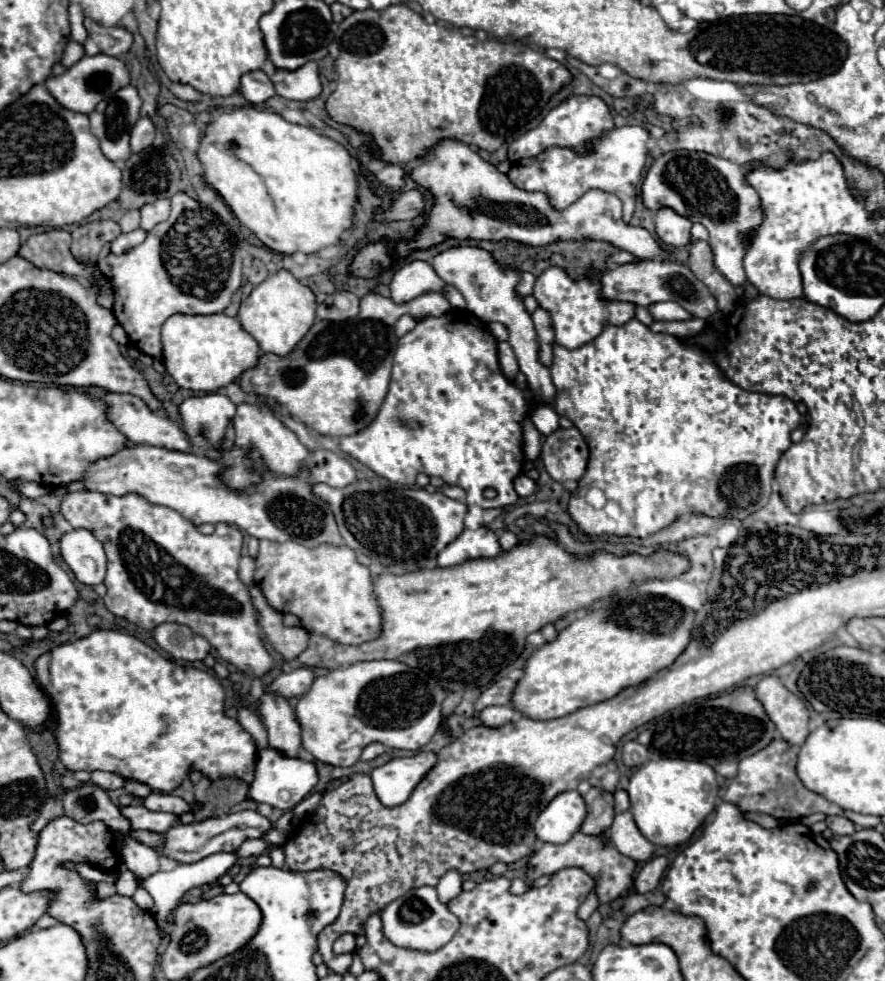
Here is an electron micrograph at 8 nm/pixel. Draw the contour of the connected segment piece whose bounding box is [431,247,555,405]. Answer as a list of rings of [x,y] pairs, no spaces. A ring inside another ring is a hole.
[[[451,247],[443,253],[437,253],[431,259],[431,265],[435,267],[437,275],[453,285],[455,289],[461,291],[461,295],[467,301],[467,311],[471,311],[473,315],[477,315],[481,321],[491,323],[491,321],[499,321],[507,327],[509,331],[509,343],[517,355],[521,373],[527,377],[529,389],[535,393],[535,397],[539,399],[539,403],[553,403],[555,397],[555,385],[551,381],[551,373],[549,367],[545,367],[539,361],[539,341],[537,341],[537,333],[531,321],[531,315],[525,311],[523,307],[523,299],[517,293],[517,283],[521,281],[521,273],[517,269],[507,267],[505,263],[499,263],[489,251],[481,249],[481,247]]]

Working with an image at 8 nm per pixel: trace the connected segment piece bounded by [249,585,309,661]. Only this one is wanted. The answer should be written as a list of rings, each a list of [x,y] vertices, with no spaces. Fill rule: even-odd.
[[[253,585],[249,589],[251,599],[255,609],[261,615],[261,627],[265,629],[267,639],[273,643],[275,651],[281,653],[287,661],[293,661],[295,657],[299,657],[309,643],[309,633],[299,627],[299,629],[287,629],[281,621],[281,613],[273,611],[273,607],[269,607],[269,603],[265,601],[265,597],[261,595],[261,589],[257,585]]]

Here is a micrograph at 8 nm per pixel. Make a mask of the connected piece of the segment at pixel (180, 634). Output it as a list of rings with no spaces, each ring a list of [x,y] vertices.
[[[163,623],[153,631],[157,645],[167,651],[173,659],[183,661],[203,661],[211,651],[211,645],[205,637],[195,635],[185,625],[177,623]]]

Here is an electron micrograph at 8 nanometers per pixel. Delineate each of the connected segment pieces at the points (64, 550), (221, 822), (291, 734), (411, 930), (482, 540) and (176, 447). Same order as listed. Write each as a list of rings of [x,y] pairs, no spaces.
[[[73,529],[59,539],[61,557],[79,583],[99,585],[105,579],[105,551],[85,529]]]
[[[255,810],[238,811],[219,817],[219,819],[199,821],[193,825],[173,825],[165,833],[161,855],[167,859],[173,859],[177,863],[197,863],[197,861],[201,861],[213,853],[237,851],[247,839],[259,839],[271,827],[273,827],[273,823],[267,817],[259,815]]]
[[[265,691],[259,701],[259,713],[269,733],[269,747],[285,755],[299,755],[301,727],[289,699],[273,691]]]
[[[427,885],[413,889],[409,895],[389,903],[381,911],[381,919],[383,919],[383,933],[393,945],[415,951],[427,951],[427,953],[447,945],[459,929],[459,919],[449,911],[445,903],[437,899],[435,887],[427,887]]]
[[[487,527],[479,529],[465,529],[455,541],[451,541],[439,555],[437,565],[439,567],[455,567],[469,559],[479,557],[497,557],[501,553],[497,533],[493,533]]]
[[[107,393],[103,397],[103,401],[109,407],[109,419],[111,423],[131,441],[131,443],[141,443],[141,445],[155,445],[155,447],[165,447],[171,451],[183,451],[189,453],[191,445],[185,439],[185,433],[181,431],[181,427],[177,427],[175,423],[171,423],[163,411],[151,411],[143,399],[135,397],[135,395],[117,395],[117,393]]]

